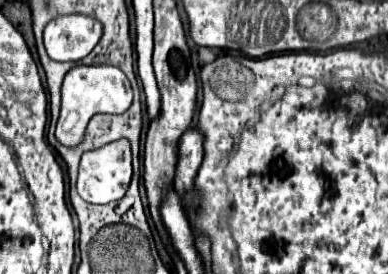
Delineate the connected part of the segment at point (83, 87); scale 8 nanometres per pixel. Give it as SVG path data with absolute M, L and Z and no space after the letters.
M75 66L63 82L63 102L61 102L61 116L59 120L63 120L63 112L69 110L69 104L77 104L77 102L89 102L89 112L107 112L107 114L123 114L129 110L131 100L133 100L133 92L131 92L131 84L127 80L127 76L115 68L115 66Z

